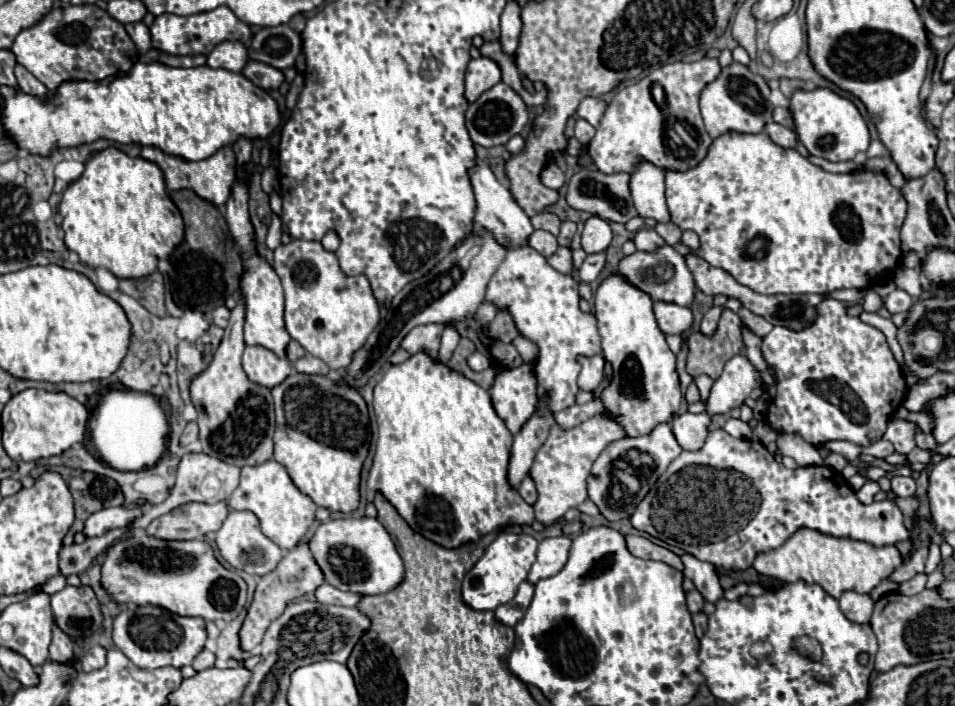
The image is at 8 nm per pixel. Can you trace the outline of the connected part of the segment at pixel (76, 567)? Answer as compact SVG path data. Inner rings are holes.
M112 529L102 537L96 539L86 539L84 543L74 543L68 547L62 547L60 551L60 573L64 577L74 575L74 573L82 573L90 567L90 563L94 561L94 557L98 557L108 545L112 545L116 539L122 537L122 533L126 533L126 529Z

